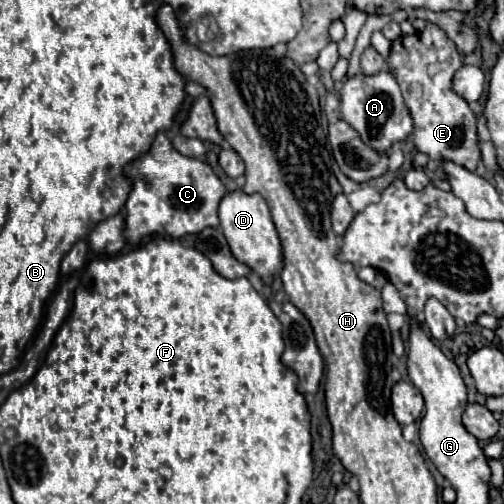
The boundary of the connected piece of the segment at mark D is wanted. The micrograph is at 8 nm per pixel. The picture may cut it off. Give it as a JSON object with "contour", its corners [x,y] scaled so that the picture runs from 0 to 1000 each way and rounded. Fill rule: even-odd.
{"contour":[[[478,375],[458,379],[435,403],[435,438],[462,506],[478,522],[494,526],[522,558],[538,558],[538,550],[558,534],[558,478],[526,395],[514,383],[490,387]]]}

